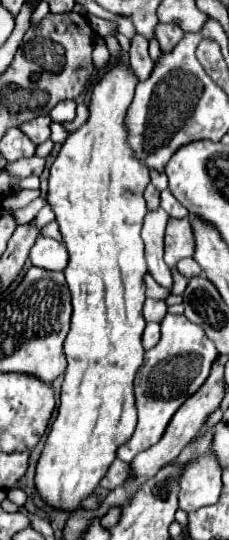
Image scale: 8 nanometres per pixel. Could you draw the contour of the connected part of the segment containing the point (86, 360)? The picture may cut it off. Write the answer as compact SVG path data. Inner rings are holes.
M121 59L111 63L107 73L101 75L93 87L87 123L73 131L61 145L49 175L47 203L55 213L63 243L69 251L69 263L63 273L73 297L73 317L71 331L65 339L69 365L61 385L61 405L47 435L43 453L37 461L35 487L39 497L49 507L61 511L77 509L81 501L95 491L109 465L115 461L117 449L127 443L127 439L131 439L137 425L133 379L143 365L145 355L141 333L145 329L143 275L147 273L141 227L149 211L143 197L143 191L149 185L149 169L145 163L135 159L131 145L127 143L125 127L125 115L133 101L137 83L139 79L135 79L135 73Z

